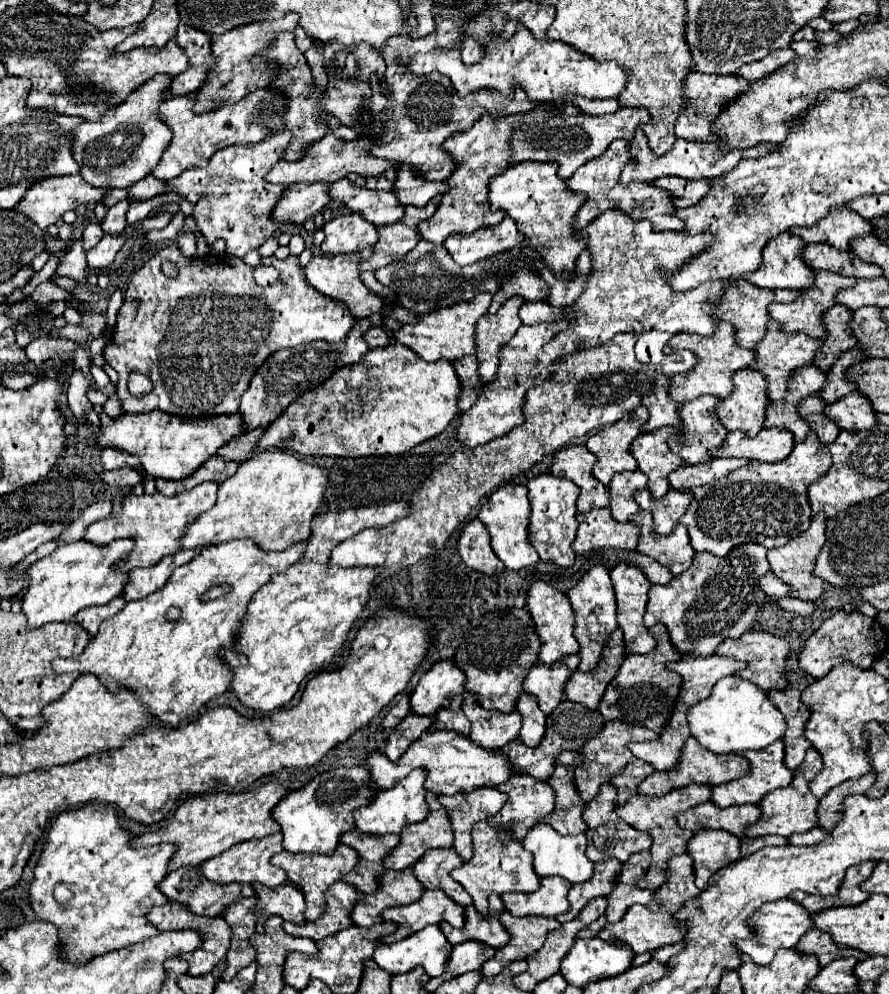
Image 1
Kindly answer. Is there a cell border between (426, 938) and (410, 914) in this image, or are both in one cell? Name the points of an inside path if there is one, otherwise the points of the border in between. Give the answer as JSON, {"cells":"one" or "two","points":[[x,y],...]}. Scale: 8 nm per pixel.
{"cells":"two","points":[[380,944],[396,943],[429,925],[440,924]]}

